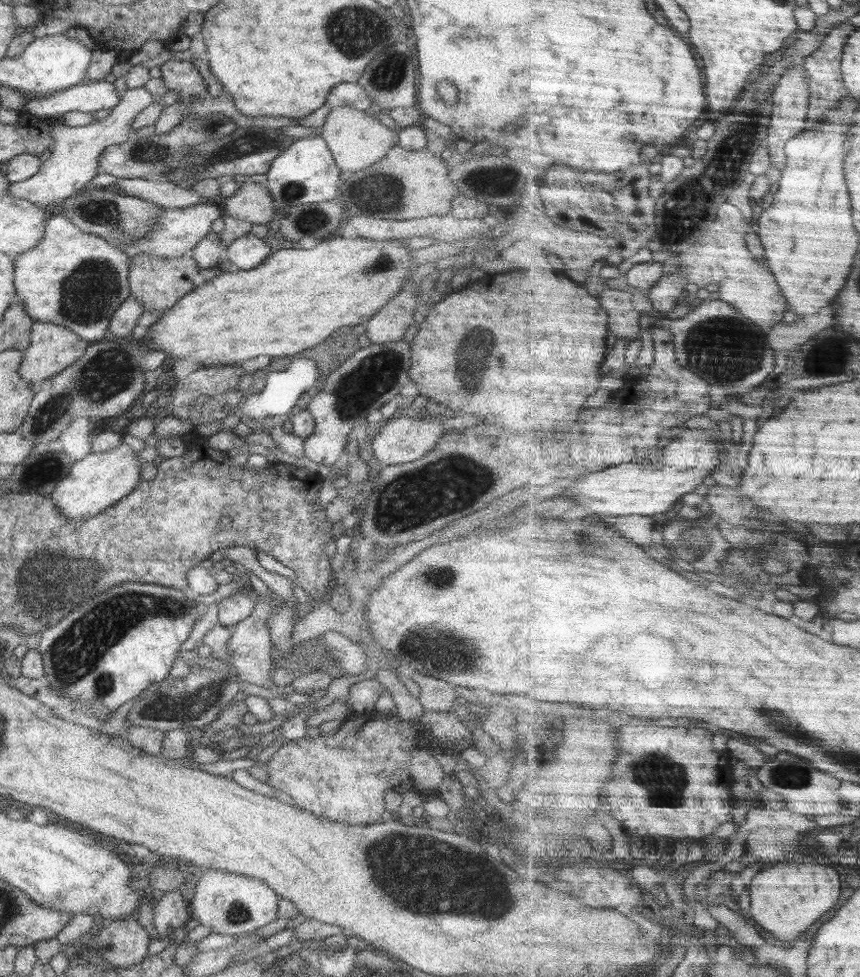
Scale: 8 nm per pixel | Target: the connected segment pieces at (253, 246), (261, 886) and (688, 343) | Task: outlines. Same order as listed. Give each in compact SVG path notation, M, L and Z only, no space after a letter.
M249 233L234 240L226 248L225 253L225 265L235 264L239 269L248 271L257 268L272 251L265 243L265 239Z
M205 869L200 873L194 888L192 923L210 926L212 933L246 934L258 932L277 917L279 896L260 878L236 874L232 871Z
M704 300L696 309L671 317L670 332L676 341L679 362L710 384L722 384L730 392L750 392L762 386L776 370L776 352L766 342L769 336L762 326L744 316L736 306L724 300Z

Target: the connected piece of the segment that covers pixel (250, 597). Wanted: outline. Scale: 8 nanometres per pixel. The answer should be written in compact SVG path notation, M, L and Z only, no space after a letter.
M236 589L229 597L218 600L216 620L220 625L232 628L252 614L256 598L257 594L254 591L249 592L247 595Z

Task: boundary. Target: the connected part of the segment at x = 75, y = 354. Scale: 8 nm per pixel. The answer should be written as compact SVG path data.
M33 323L30 345L23 351L22 362L18 369L18 374L22 376L22 380L30 382L34 387L38 387L44 380L56 376L58 372L62 372L82 357L90 344L81 340L75 333L70 328L58 326L58 324Z

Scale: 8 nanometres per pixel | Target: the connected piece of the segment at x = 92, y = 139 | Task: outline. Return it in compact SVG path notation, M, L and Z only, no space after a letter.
M145 87L126 89L119 103L111 109L111 113L93 124L86 126L66 126L56 124L50 135L54 137L51 157L40 163L36 174L20 182L9 183L8 192L13 198L24 198L42 210L51 210L62 200L90 187L90 180L98 174L99 156L115 144L120 144L133 137L132 124L138 113L154 102L155 98Z

